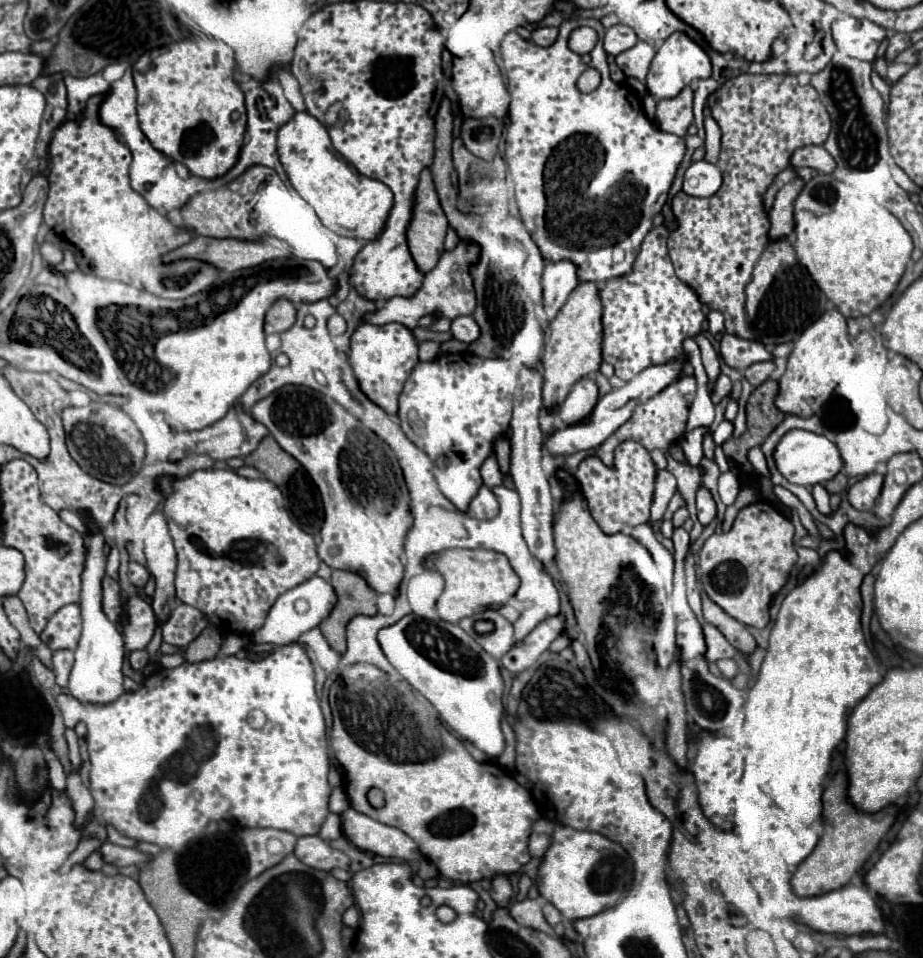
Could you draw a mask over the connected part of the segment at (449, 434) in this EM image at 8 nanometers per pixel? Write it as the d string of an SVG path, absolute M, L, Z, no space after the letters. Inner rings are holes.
M442 354L432 362L418 362L400 394L398 418L402 432L410 442L422 448L434 462L434 478L442 494L462 512L468 510L470 498L482 486L480 466L494 452L494 442L506 434L512 418L512 398L518 382L518 368L512 360L490 360L474 354Z

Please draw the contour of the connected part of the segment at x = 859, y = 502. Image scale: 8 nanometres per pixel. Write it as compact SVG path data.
M868 474L866 478L858 480L848 490L848 500L856 510L872 510L876 506L876 500L882 492L884 476L882 474Z

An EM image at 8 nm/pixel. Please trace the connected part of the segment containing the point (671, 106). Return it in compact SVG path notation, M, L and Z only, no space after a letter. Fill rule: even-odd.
M686 86L678 96L660 100L656 106L656 122L660 122L660 128L664 132L686 136L688 126L694 120L692 114L692 88Z

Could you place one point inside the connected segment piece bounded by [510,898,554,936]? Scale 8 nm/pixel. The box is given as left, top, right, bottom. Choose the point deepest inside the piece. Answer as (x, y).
(528, 912)

